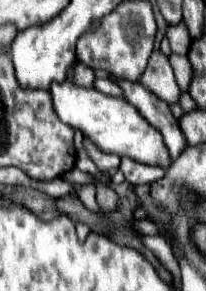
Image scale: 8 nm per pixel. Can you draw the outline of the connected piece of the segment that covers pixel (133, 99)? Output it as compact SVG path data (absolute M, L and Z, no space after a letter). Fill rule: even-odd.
M113 78L113 82L123 90L123 98L129 104L133 104L137 108L137 112L141 112L141 116L153 128L157 128L157 132L161 132L171 160L177 160L177 156L185 148L185 136L179 128L179 122L173 118L169 106L163 100L159 100L157 96L153 96L139 82L129 82L129 80L121 80L121 78Z

